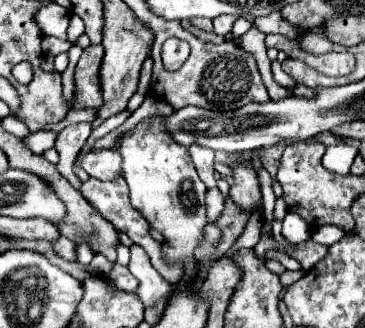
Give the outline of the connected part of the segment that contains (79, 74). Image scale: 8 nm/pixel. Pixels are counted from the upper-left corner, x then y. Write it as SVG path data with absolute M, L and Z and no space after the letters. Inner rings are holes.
M90 45L84 49L76 71L76 87L74 87L74 99L72 107L82 109L82 107L100 107L104 99L100 99L100 59L104 57L104 47L102 45Z

